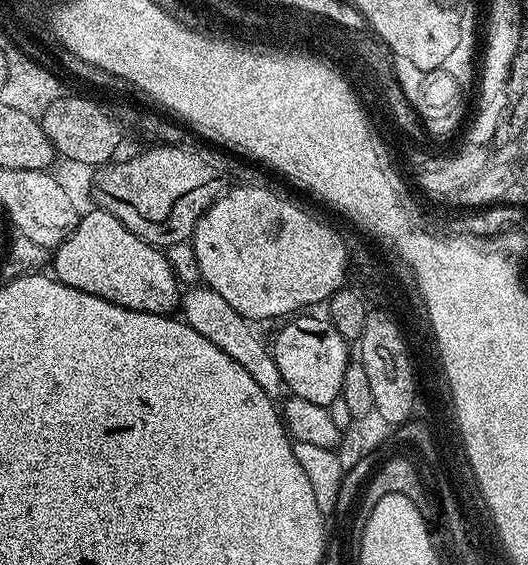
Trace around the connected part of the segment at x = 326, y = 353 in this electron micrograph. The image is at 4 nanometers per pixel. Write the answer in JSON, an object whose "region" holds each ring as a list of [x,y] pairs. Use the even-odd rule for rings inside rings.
{"region":[[[299,314],[288,319],[287,324],[275,336],[273,355],[277,370],[281,370],[286,391],[291,396],[305,398],[305,402],[317,402],[330,406],[342,397],[342,383],[349,363],[349,341],[331,324],[330,319],[315,314]]]}

